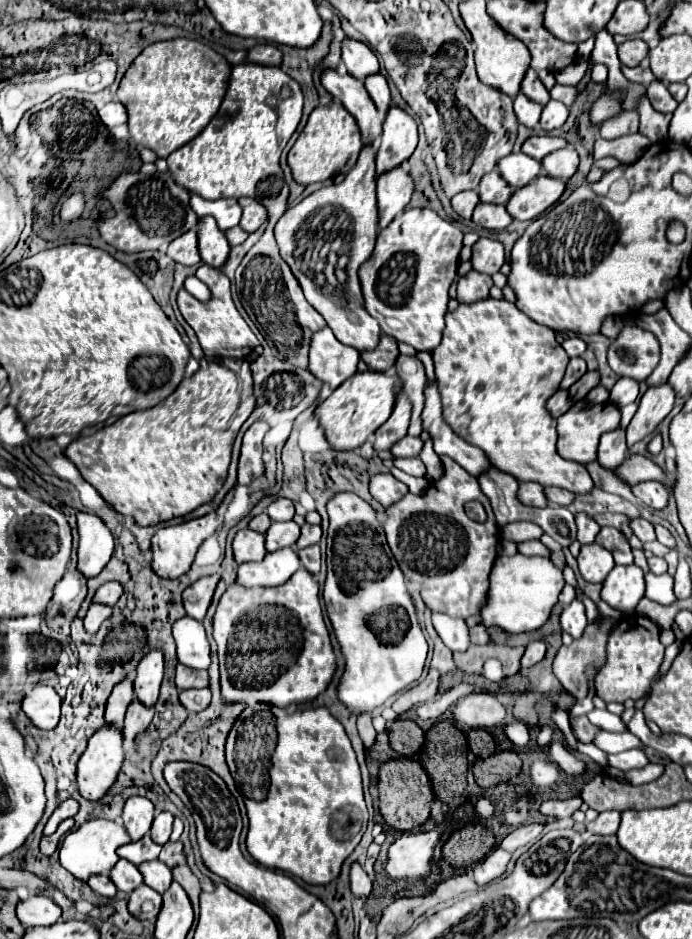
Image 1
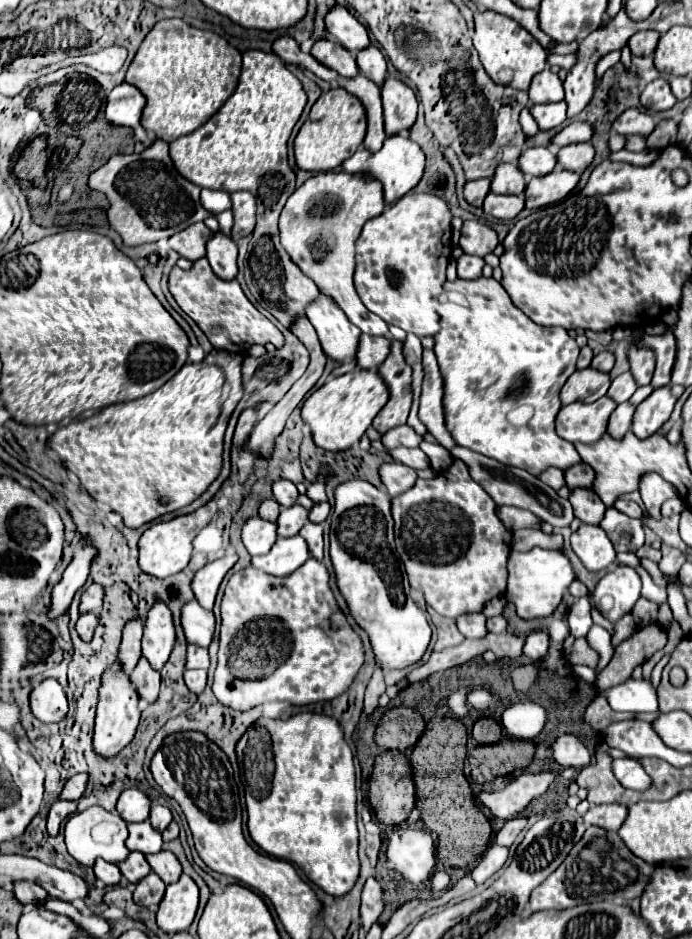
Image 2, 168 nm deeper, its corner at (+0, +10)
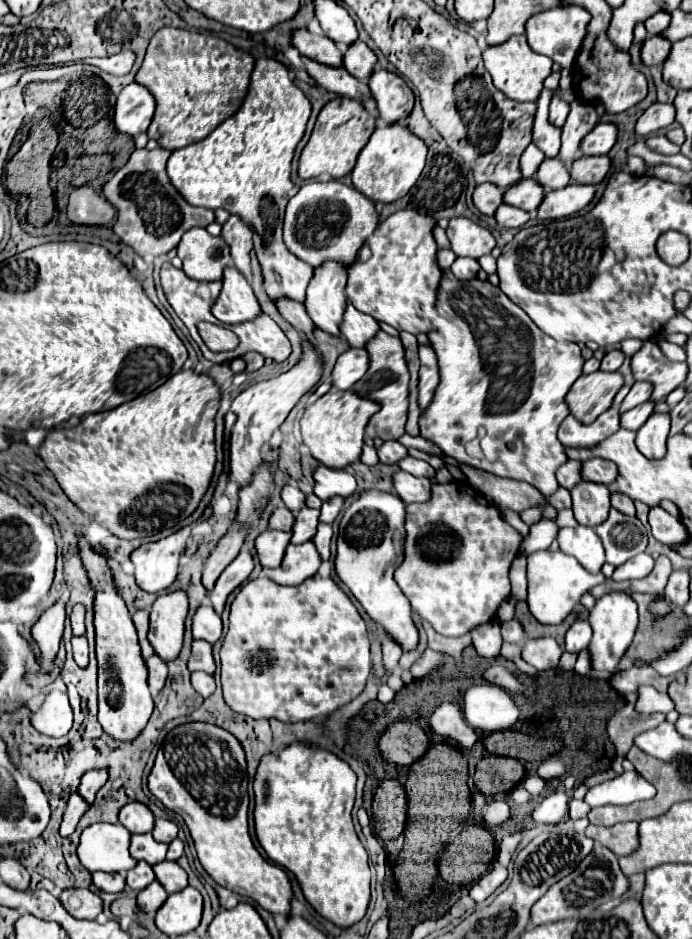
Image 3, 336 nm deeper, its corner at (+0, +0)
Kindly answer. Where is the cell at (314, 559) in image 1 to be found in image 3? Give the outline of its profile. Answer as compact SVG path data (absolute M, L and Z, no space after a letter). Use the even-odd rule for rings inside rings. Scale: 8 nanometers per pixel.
M321 522L321 524L319 524L319 530L317 530L315 538L313 538L313 542L315 542L315 546L317 546L317 550L319 550L319 554L321 554L323 560L329 560L331 536L333 536L333 528L331 528L331 524L323 524L323 522Z

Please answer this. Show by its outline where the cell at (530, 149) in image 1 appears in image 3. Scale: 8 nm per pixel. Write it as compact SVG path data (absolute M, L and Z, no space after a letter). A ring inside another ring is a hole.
M601 122L587 134L587 138L583 138L581 154L585 156L601 156L603 152L609 154L615 142L617 142L617 126L613 122Z

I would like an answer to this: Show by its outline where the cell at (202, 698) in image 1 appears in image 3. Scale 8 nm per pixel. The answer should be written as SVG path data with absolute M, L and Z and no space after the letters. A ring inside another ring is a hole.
M193 672L191 674L191 684L203 698L207 698L215 692L215 678L207 672Z

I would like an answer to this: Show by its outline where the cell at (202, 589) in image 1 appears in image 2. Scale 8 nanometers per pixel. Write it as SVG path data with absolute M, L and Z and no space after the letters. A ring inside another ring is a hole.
M229 554L225 558L219 558L207 566L203 566L193 582L191 582L191 588L193 588L193 594L195 594L195 600L211 610L213 608L213 602L215 602L215 596L217 596L217 590L219 590L219 584L223 580L223 576L227 574L227 570L237 562L237 556L235 554Z

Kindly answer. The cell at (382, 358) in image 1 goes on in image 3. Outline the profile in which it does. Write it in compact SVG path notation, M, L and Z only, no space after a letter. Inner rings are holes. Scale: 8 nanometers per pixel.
M349 348L343 352L331 372L331 386L337 390L351 388L365 372L367 372L369 360L365 348Z

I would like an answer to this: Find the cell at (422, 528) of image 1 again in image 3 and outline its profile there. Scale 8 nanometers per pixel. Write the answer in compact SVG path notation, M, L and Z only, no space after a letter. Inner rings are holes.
M451 480L447 484L435 484L429 502L407 506L405 530L405 558L395 570L395 580L411 602L413 610L441 636L463 636L475 626L493 620L499 604L511 592L509 566L523 540L523 536L503 520L501 512L467 482Z

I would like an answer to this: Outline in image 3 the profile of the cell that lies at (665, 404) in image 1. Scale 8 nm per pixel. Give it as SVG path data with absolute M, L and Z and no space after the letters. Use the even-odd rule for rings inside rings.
M651 414L649 420L637 432L637 448L649 460L659 460L665 456L667 434L669 434L669 414Z

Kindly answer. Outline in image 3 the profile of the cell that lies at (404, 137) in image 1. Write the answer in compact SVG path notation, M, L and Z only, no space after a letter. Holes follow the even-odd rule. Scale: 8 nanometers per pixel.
M375 70L369 78L371 96L377 102L381 120L387 124L407 118L413 110L413 92L399 74L387 70Z

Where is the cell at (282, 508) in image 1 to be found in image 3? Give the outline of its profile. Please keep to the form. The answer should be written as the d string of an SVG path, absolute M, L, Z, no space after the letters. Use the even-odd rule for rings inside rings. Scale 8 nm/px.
M287 484L287 486L283 488L283 492L281 492L281 498L283 498L285 506L287 506L293 514L297 514L297 512L305 506L305 494L303 494L295 484Z

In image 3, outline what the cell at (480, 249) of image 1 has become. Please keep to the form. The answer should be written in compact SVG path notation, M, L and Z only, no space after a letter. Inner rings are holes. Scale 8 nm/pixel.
M457 216L449 220L447 238L451 242L451 250L457 256L481 258L485 254L491 254L495 246L493 234L485 226L479 226L477 222L465 216Z

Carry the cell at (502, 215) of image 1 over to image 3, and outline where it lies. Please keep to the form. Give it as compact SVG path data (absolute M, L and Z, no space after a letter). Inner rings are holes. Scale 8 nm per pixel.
M503 204L497 208L497 214L495 214L495 220L501 228L521 228L527 224L529 220L529 212L523 212L515 206L509 206L509 204Z

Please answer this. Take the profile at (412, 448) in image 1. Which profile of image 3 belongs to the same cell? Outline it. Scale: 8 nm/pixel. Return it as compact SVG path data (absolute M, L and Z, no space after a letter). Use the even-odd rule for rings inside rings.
M397 440L385 442L377 452L379 452L379 460L383 464L397 464L399 460L403 460L407 456L407 448L401 446Z

